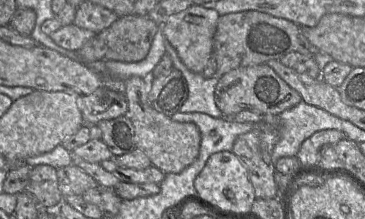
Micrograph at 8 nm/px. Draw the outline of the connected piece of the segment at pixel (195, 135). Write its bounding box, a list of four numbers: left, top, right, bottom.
[125,76,201,174]

